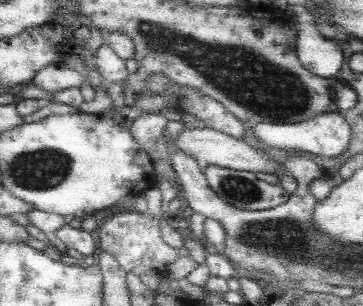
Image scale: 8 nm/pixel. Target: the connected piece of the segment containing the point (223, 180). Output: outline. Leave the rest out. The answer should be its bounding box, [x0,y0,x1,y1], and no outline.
[205,165,287,211]

